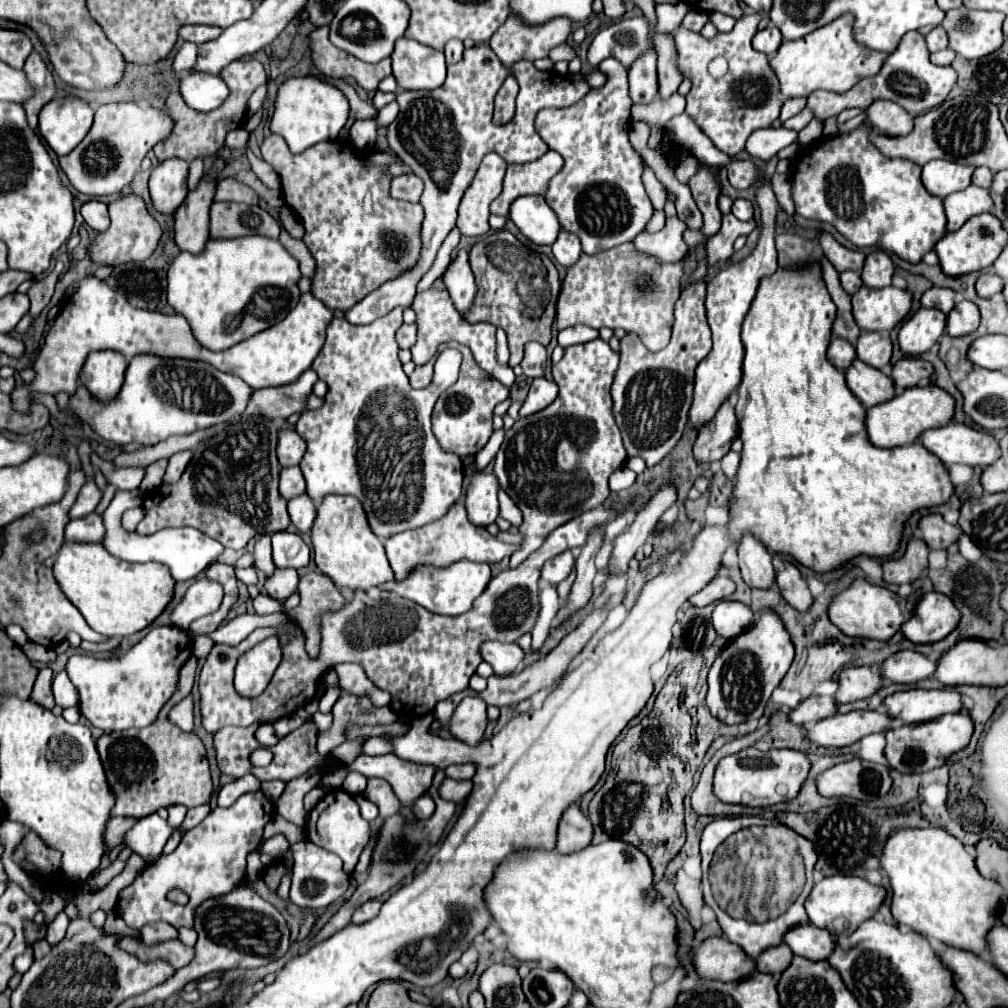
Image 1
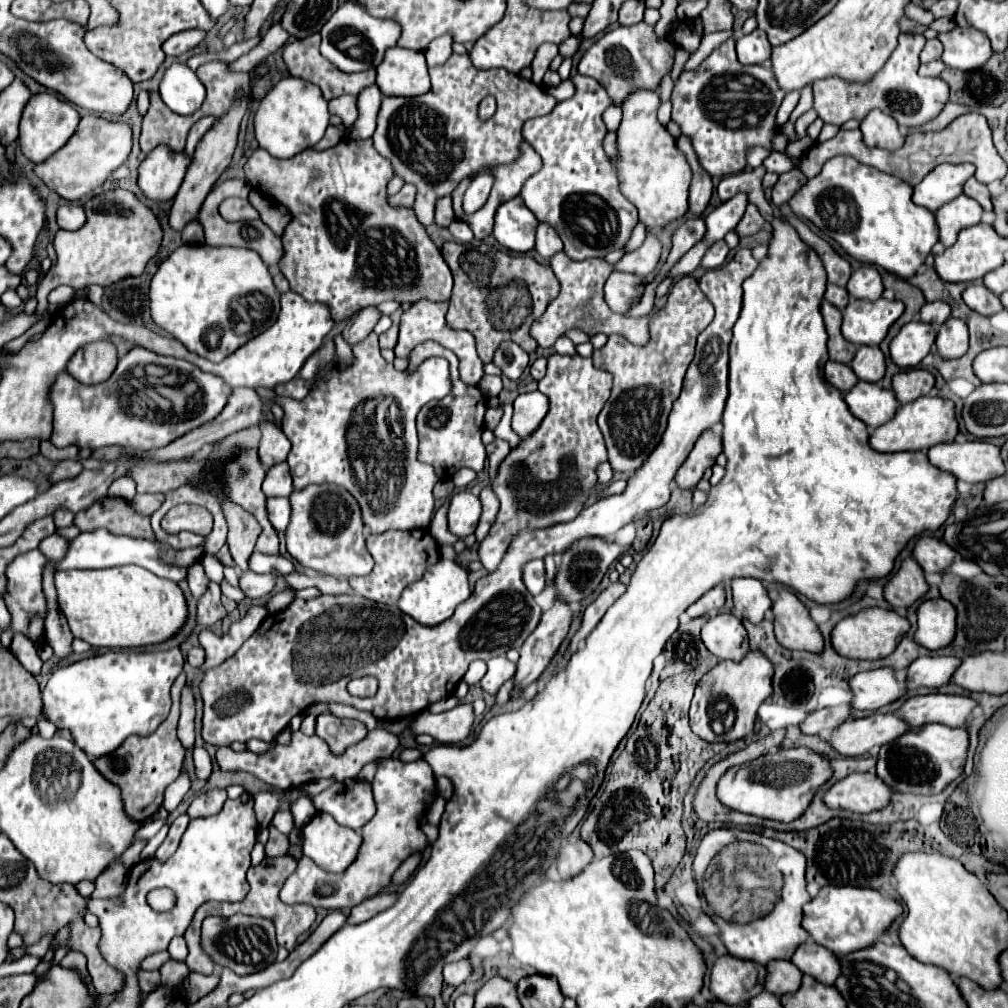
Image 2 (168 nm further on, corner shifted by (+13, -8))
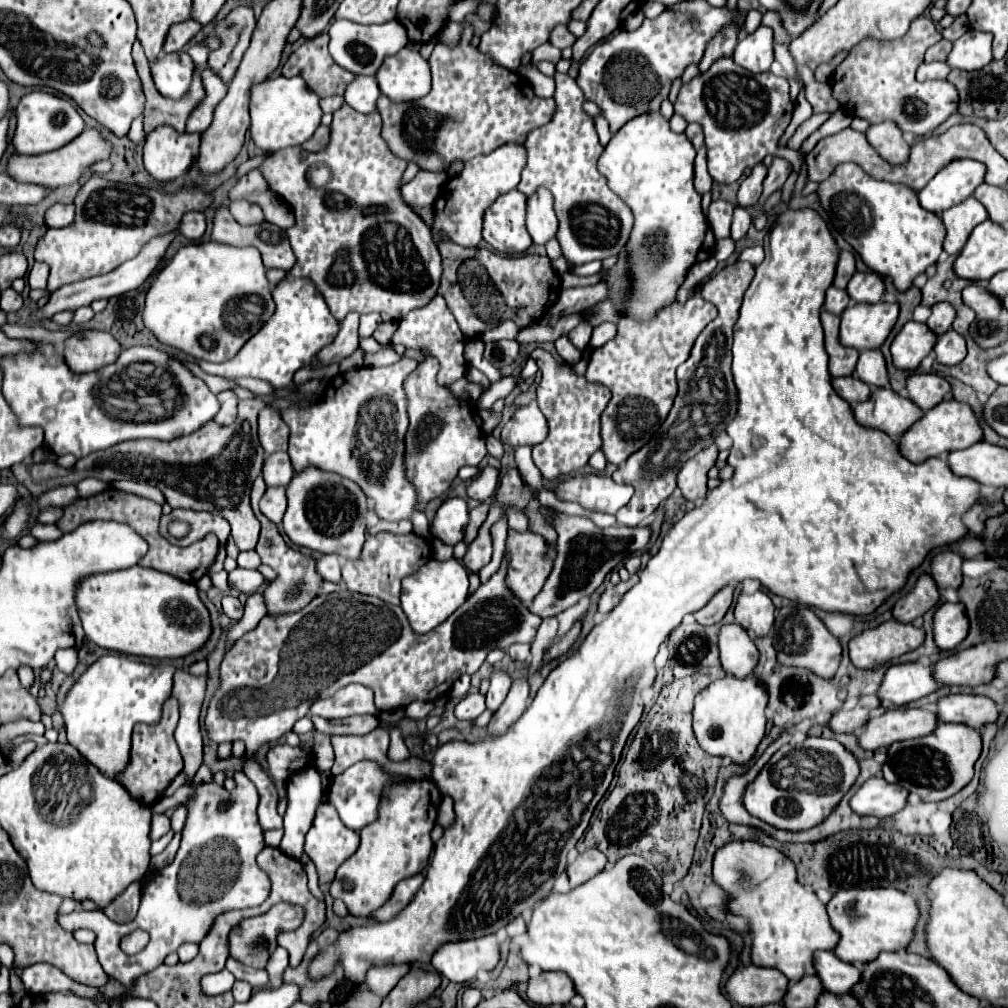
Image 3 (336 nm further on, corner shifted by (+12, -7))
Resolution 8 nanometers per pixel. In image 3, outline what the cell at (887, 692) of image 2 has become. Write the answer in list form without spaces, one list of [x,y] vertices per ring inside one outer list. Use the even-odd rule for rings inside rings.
[[[906,662],[892,666],[882,684],[878,698],[886,708],[890,706],[906,706],[914,700],[930,696],[938,690],[938,684],[932,676],[932,664],[924,666],[920,662]]]

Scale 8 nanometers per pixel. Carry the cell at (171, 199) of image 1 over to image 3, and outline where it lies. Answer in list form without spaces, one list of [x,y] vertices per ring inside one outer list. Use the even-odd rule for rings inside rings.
[[[170,126],[154,128],[144,144],[144,168],[156,180],[174,180],[196,162],[198,148],[198,132],[174,132]]]

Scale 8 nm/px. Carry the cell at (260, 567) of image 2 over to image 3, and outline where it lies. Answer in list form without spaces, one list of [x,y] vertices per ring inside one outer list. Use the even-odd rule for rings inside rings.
[[[254,550],[240,552],[240,556],[238,556],[238,566],[240,566],[240,568],[258,568],[258,566],[260,566],[260,556],[258,556]]]

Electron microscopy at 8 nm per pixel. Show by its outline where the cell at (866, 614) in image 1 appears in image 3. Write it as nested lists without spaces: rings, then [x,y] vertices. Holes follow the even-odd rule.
[[[896,620],[884,622],[878,628],[866,630],[850,640],[850,660],[862,670],[872,670],[890,662],[910,650],[916,650],[924,642],[924,630],[912,624]]]

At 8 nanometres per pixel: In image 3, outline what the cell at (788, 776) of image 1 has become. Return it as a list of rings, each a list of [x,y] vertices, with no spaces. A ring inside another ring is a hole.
[[[806,738],[804,744],[786,744],[762,768],[758,778],[746,788],[746,810],[780,828],[802,832],[824,822],[846,796],[860,774],[854,754],[834,738]]]

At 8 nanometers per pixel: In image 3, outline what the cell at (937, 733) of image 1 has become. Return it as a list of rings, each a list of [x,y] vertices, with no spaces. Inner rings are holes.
[[[938,724],[938,728],[916,740],[896,742],[888,748],[888,760],[882,768],[884,778],[902,784],[906,790],[918,794],[924,802],[940,802],[960,792],[974,776],[974,764],[982,752],[980,732],[966,724]]]

